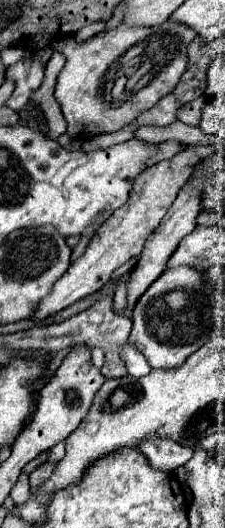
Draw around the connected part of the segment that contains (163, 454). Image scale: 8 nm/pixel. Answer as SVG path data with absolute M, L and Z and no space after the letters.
M146 438L142 440L140 444L140 452L148 458L148 462L158 468L158 470L166 470L166 472L172 472L174 468L186 464L194 450L188 448L188 446L180 446L178 442L170 440L170 438Z

